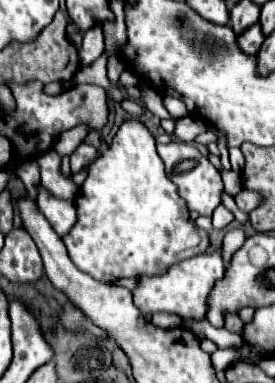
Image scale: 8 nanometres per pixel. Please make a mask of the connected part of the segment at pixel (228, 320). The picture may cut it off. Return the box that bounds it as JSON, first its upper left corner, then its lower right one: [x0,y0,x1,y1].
[223,311,243,333]

